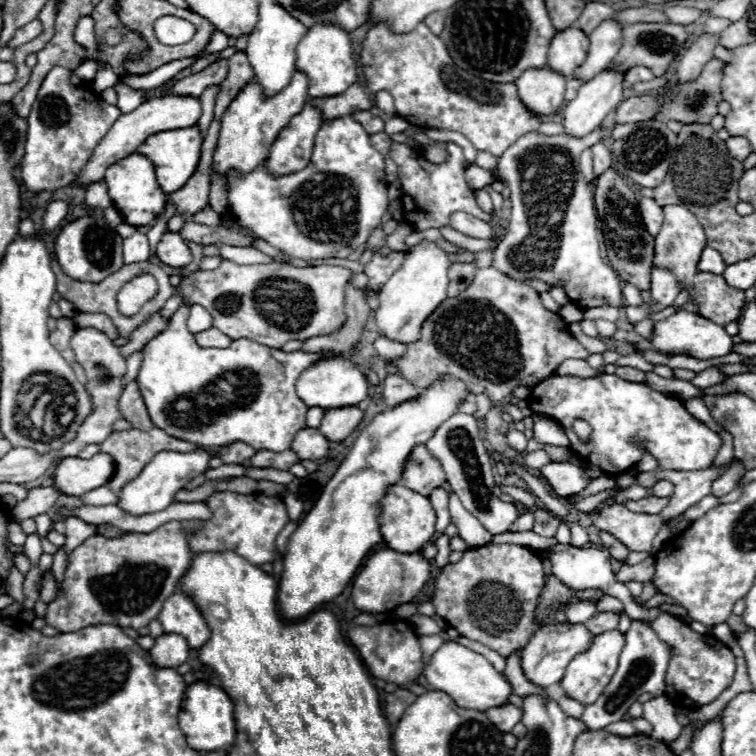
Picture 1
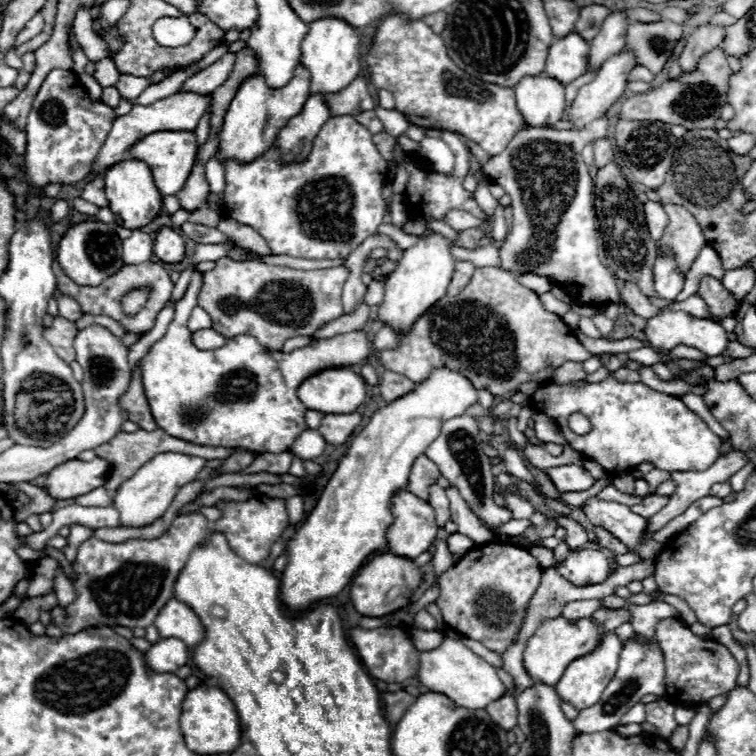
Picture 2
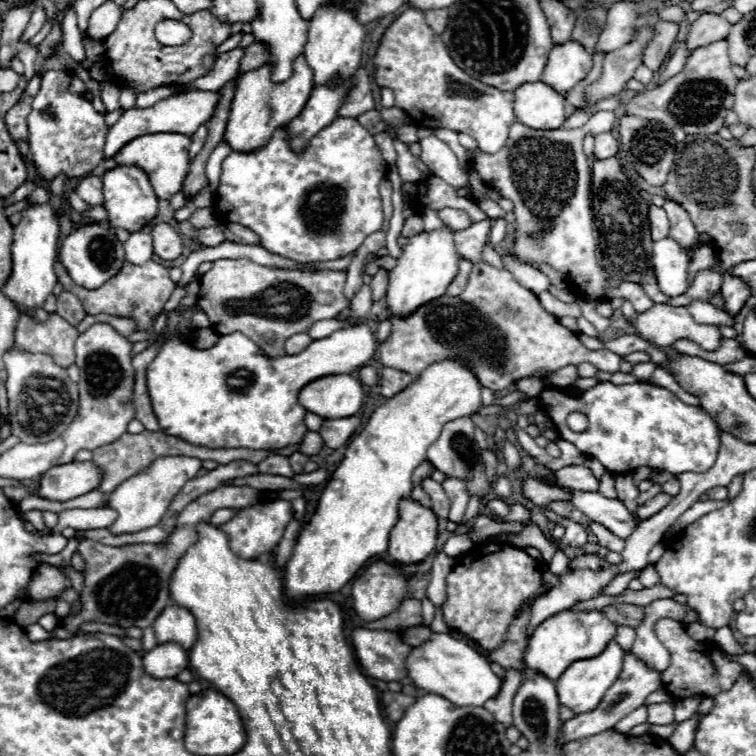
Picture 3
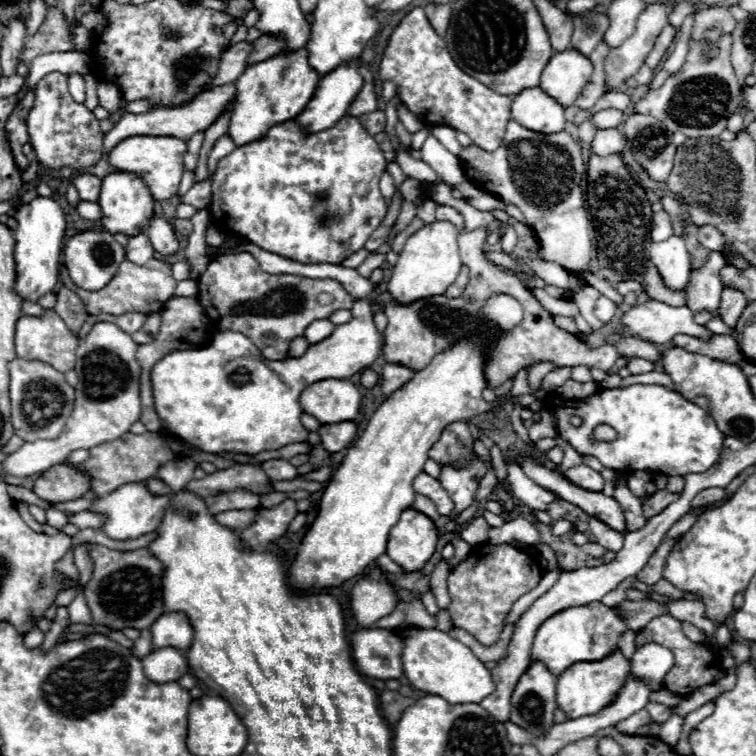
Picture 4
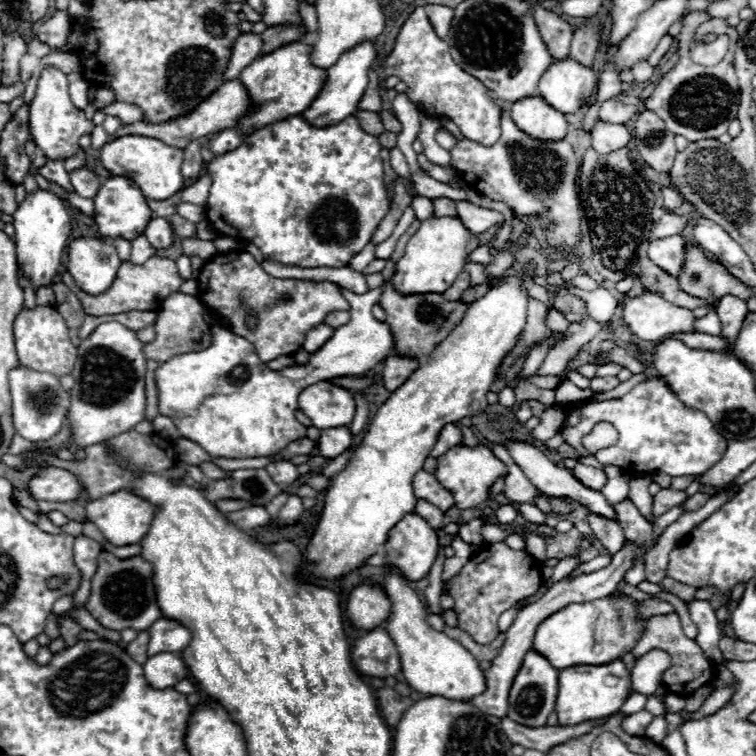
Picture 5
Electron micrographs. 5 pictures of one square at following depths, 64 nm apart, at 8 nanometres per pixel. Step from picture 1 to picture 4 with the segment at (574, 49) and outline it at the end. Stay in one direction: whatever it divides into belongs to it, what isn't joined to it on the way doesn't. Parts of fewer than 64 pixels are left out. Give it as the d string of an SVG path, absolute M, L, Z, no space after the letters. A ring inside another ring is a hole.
M570 48L566 52L552 54L542 72L540 88L558 104L568 108L574 106L582 88L590 82L590 76L592 62L588 58L582 58L582 54L578 54L574 48Z

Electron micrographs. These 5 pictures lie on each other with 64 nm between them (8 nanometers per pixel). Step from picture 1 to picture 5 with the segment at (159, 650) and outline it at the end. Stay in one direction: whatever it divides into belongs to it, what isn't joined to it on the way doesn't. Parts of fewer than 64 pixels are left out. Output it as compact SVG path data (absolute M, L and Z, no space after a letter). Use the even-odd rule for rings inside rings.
M164 652L146 660L144 676L152 688L164 690L164 688L174 688L180 680L184 680L188 676L188 670L180 654Z

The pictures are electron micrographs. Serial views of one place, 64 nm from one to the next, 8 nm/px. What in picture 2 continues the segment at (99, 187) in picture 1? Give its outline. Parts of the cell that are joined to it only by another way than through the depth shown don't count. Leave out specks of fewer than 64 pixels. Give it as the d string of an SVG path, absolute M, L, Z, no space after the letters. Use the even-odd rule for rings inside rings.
M96 176L94 180L90 180L84 188L82 188L82 194L80 194L86 202L92 202L94 206L98 208L106 208L108 206L108 200L106 200L106 194L104 194L104 180L102 176Z

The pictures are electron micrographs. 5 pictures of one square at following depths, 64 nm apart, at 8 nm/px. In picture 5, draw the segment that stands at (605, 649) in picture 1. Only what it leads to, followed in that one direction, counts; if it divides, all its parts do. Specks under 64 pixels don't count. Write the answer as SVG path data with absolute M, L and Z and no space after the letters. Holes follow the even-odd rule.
M622 660L610 662L604 666L572 666L560 670L558 676L558 696L556 696L556 714L560 726L574 726L586 720L606 718L620 710L632 690L630 674Z

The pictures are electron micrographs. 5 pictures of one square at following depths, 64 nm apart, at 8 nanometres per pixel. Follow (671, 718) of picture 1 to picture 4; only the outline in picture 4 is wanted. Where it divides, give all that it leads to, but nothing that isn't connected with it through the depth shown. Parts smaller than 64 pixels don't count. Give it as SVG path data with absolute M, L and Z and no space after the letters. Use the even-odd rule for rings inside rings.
M648 702L646 710L654 722L666 722L666 718L672 714L670 708L666 708L664 704L658 704L658 702Z

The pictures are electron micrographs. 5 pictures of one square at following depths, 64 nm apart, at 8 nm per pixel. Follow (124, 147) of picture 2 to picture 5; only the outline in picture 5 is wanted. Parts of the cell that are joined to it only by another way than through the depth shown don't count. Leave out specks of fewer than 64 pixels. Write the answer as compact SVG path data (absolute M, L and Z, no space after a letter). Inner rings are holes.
M236 78L234 82L224 82L220 86L218 92L214 92L206 102L202 102L202 106L198 106L198 110L194 110L194 114L186 116L186 118L178 118L174 122L168 124L158 124L158 126L146 126L142 120L132 124L132 126L120 126L120 130L116 132L116 136L112 138L120 138L120 136L128 136L128 134L140 134L140 136L154 136L158 140L164 140L170 146L178 146L178 148L186 148L192 140L198 140L202 136L220 132L220 130L228 130L232 126L236 126L236 122L240 118L246 116L246 112L250 110L250 98L246 88L242 86L242 82Z

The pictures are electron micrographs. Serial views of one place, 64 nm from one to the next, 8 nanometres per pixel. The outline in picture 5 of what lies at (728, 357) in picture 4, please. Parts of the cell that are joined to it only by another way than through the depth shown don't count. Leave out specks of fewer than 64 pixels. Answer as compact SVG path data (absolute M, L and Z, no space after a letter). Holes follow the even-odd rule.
M674 334L676 338L680 338L686 346L694 346L698 350L724 350L726 348L726 342L722 342L722 338L718 336L708 336L708 334Z

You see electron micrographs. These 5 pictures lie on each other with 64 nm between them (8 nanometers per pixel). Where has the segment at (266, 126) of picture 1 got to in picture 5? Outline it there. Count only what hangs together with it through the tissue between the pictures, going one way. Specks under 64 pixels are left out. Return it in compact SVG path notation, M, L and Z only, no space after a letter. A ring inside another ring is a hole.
M290 42L286 46L280 46L278 50L272 50L270 54L256 58L250 66L246 66L246 70L242 70L240 82L246 86L252 102L256 104L256 110L250 116L242 118L236 128L260 130L276 120L302 114L310 108L310 104L316 100L318 92L326 82L326 70L320 70L310 60L312 50L314 48L306 42Z

